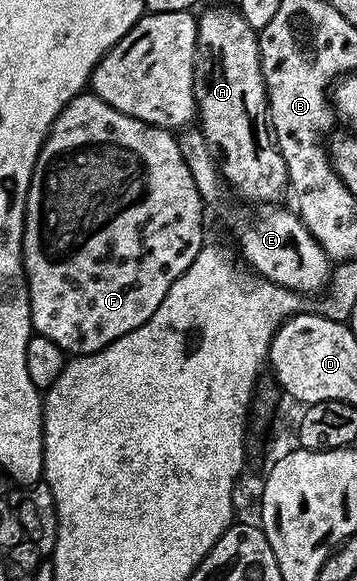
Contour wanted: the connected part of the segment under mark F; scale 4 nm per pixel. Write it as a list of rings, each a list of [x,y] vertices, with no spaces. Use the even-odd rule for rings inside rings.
[[[83,91],[66,104],[64,111],[56,115],[46,142],[38,153],[36,167],[32,171],[32,179],[26,196],[26,222],[22,228],[22,266],[26,268],[26,286],[30,296],[30,323],[33,332],[44,339],[52,339],[56,347],[60,347],[67,355],[95,353],[108,343],[120,339],[128,331],[140,327],[164,303],[164,295],[168,295],[168,287],[188,271],[192,259],[202,250],[202,205],[204,198],[196,191],[196,183],[192,179],[192,171],[188,171],[188,163],[180,156],[177,136],[171,130],[161,129],[155,125],[144,123],[135,117],[116,111],[104,99],[100,99],[93,91]]]

